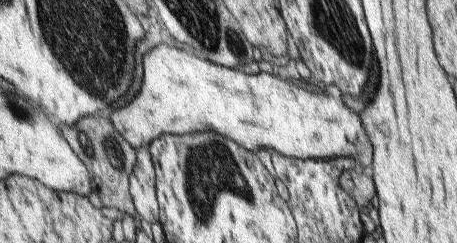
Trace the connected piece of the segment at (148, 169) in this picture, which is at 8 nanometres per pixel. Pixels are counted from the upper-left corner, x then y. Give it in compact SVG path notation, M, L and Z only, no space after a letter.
M139 147L136 149L137 163L133 167L133 175L129 178L130 194L136 209L136 218L144 219L150 225L160 223L159 220L159 205L156 195L156 173L151 159L151 154L148 147Z

